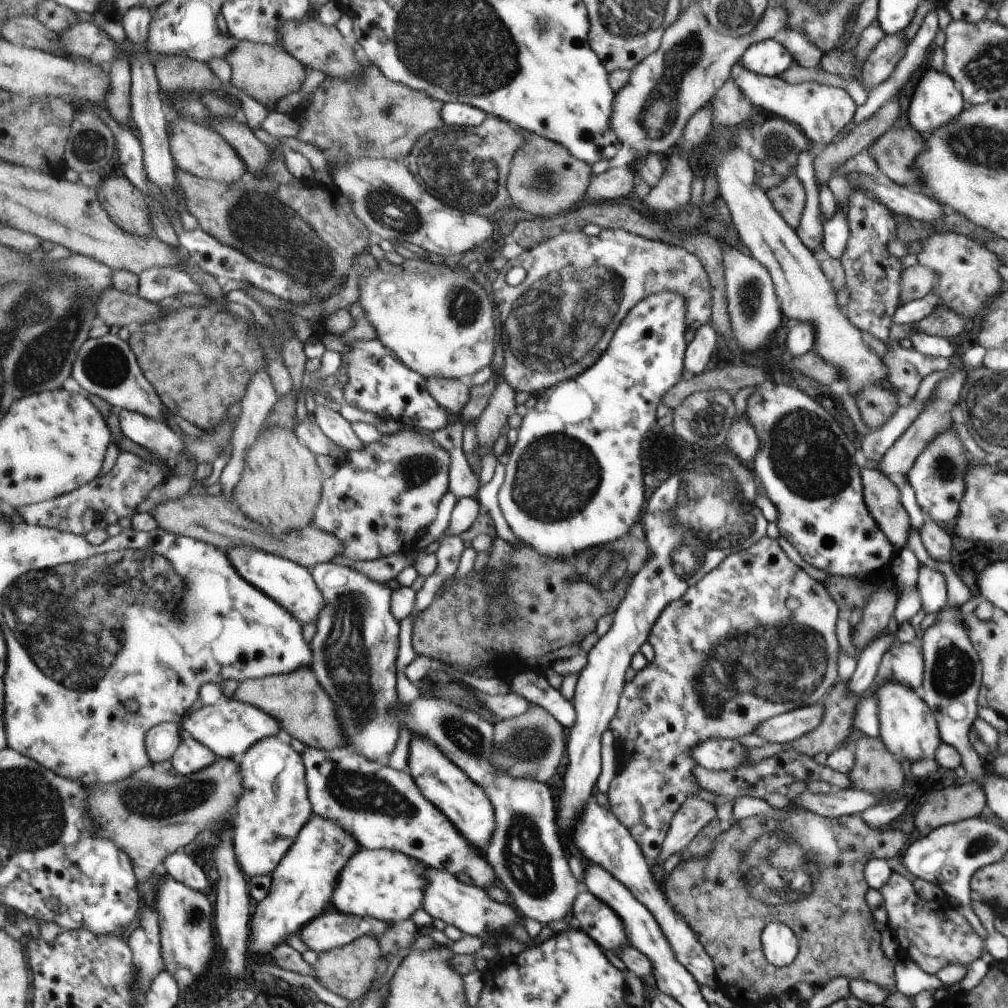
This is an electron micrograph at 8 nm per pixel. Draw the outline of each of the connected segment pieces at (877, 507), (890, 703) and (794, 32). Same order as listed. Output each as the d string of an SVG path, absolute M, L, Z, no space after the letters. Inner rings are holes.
M861 468L861 484L863 484L863 501L865 508L875 522L875 526L895 551L907 547L909 532L913 532L913 518L909 518L909 510L905 510L905 502L901 502L901 484L895 478L881 474L875 468Z
M891 680L877 686L872 693L877 700L878 738L881 738L881 742L889 746L893 754L909 760L909 763L915 760L933 759L941 739L937 736L935 716L929 712L928 704L917 698L917 694L905 684Z
M786 27L783 32L783 40L780 43L781 46L785 47L785 50L789 51L789 54L792 54L795 64L809 68L820 63L821 50L807 40L803 30Z

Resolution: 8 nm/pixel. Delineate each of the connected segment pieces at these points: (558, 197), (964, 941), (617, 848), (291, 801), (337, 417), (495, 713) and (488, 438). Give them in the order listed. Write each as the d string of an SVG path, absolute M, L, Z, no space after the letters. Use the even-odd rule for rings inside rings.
M520 130L523 144L513 154L512 174L508 181L510 203L513 207L537 217L554 217L580 205L583 192L589 184L589 165L573 158L560 143L542 138L540 135Z
M897 872L889 874L889 878L878 892L883 898L887 928L893 933L898 947L905 949L910 960L923 972L932 975L949 962L968 966L979 958L983 939L973 931L959 910L950 905L946 906L946 901L942 902L940 908L915 908L918 895L912 889L912 882Z
M587 800L585 808L583 808L583 815L578 822L575 822L573 828L571 828L571 835L569 836L572 851L578 853L584 859L585 864L591 863L601 866L601 869L611 874L619 884L625 886L631 892L631 896L637 902L643 904L653 916L677 963L681 964L687 970L687 973L693 976L693 981L697 982L699 987L708 986L715 990L716 970L712 960L704 951L696 934L693 934L693 931L689 928L688 923L685 922L684 918L681 918L681 915L676 913L676 910L673 910L668 898L663 896L663 892L655 884L655 880L651 876L651 870L645 864L644 854L641 854L639 844L635 842L632 836L627 834L628 828L612 812L599 808L595 800ZM573 828L577 828L577 832L573 832Z
M269 736L257 742L257 745L254 745L240 760L243 794L237 802L237 808L233 808L235 818L231 826L231 836L241 869L251 878L274 873L295 845L301 830L310 822L309 818L314 814L314 810L308 796L304 759L301 753L293 750L291 744L283 742L277 736Z
M316 406L314 414L319 428L321 428L335 444L347 448L348 453L361 450L361 448L365 446L365 444L357 438L357 434L353 432L351 422L347 422L339 412L335 412L335 410L327 408L327 406Z
M467 685L467 688L475 694L475 698L479 702L485 704L485 708L491 712L490 718L495 722L519 716L519 714L525 712L528 706L525 698L521 698L521 696L513 693L495 694L495 696L491 696L475 690L471 686Z
M504 380L496 384L485 409L474 424L478 446L493 447L501 428L505 426L508 417L514 414L515 393L516 391Z

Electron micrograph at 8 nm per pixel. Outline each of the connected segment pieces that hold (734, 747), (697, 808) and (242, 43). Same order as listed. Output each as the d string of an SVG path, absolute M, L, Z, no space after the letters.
M709 738L693 746L691 760L695 766L709 771L729 771L752 763L737 739L717 738Z
M697 797L686 800L672 818L671 827L660 850L659 860L663 863L672 854L683 851L697 832L707 822L716 819L716 816L717 812L711 802L705 802Z
M237 40L233 52L225 56L232 69L231 83L235 88L245 90L245 94L263 105L268 112L274 110L275 104L284 96L299 92L309 74L309 68L285 52L281 45L262 44L247 40Z

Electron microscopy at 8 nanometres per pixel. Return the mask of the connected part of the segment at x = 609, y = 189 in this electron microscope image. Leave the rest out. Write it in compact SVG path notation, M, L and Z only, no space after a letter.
M611 168L595 176L589 184L587 201L617 200L632 192L635 171L631 168Z

